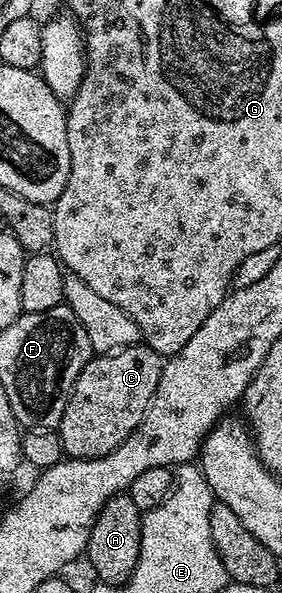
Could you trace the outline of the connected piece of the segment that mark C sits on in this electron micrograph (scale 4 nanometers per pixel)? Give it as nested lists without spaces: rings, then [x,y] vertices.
[[[144,342],[121,348],[118,352],[94,355],[83,366],[67,398],[59,425],[66,457],[90,460],[111,454],[143,422],[147,406],[159,386],[163,357]]]

